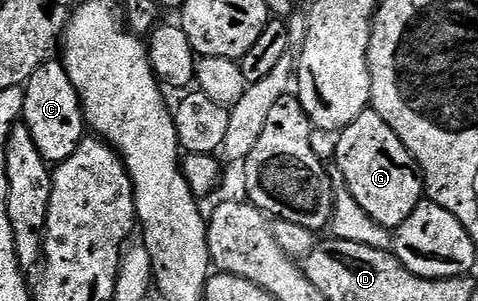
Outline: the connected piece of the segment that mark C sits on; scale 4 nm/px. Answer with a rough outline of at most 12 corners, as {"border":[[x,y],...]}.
{"border":[[63,62],[34,69],[22,123],[49,165],[85,138]]}

